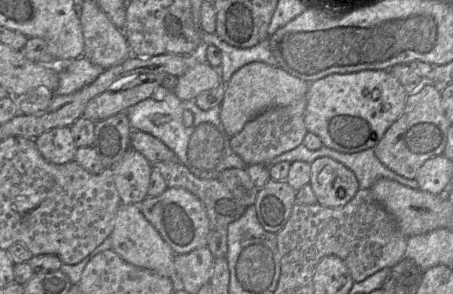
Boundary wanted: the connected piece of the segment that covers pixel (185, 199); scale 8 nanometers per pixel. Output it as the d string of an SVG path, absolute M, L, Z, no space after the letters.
M168 187L159 196L147 196L138 206L175 254L189 253L207 246L209 219L205 207L201 200L188 190Z

